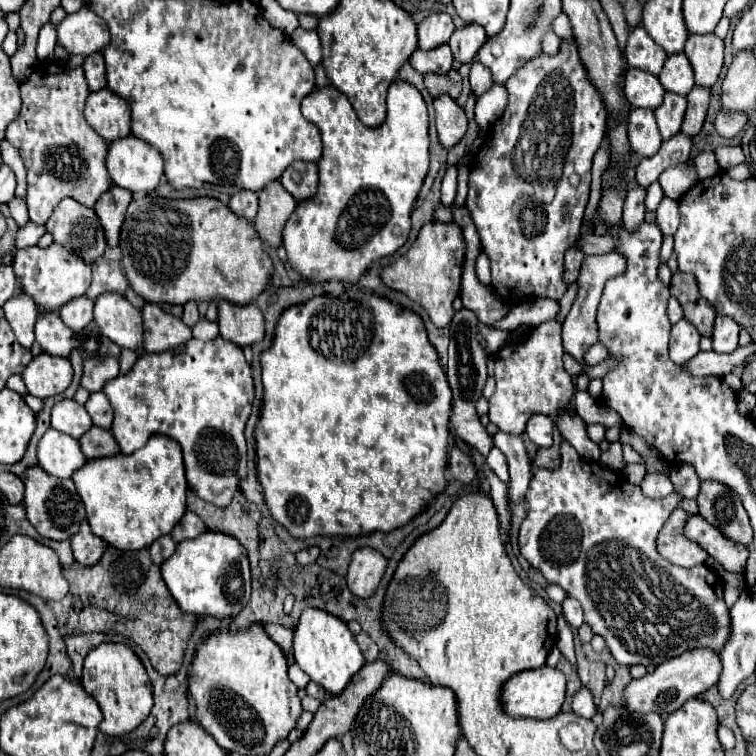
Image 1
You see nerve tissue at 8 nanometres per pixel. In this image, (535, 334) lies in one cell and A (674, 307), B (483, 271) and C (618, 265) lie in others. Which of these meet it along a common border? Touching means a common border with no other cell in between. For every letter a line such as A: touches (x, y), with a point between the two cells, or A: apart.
A: apart
B: apart
C: touches (561, 338)

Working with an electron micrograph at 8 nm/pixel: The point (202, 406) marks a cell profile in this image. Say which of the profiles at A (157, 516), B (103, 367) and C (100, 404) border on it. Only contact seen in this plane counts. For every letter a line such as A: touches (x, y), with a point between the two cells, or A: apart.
A: touches (175, 441)
B: touches (110, 379)
C: touches (110, 406)

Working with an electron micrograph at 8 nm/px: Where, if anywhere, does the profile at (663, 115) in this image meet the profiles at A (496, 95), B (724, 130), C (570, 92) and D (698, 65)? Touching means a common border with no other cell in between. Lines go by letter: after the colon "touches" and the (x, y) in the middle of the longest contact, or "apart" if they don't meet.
A: apart
B: apart
C: apart
D: apart

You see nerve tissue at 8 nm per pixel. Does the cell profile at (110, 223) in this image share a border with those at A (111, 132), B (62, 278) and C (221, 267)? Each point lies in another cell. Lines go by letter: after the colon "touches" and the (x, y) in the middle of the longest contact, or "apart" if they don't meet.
A: apart
B: apart
C: touches (123, 220)

